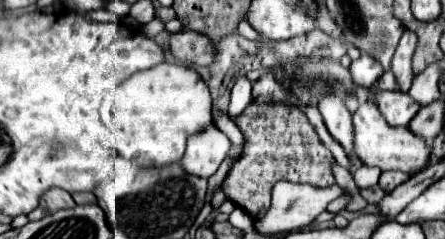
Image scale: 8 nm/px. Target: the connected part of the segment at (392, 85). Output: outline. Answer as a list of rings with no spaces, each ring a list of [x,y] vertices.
[[[386,71],[386,73],[376,81],[376,85],[370,87],[372,93],[378,93],[378,91],[394,91],[394,89],[396,89],[396,79],[394,79],[392,71]]]

